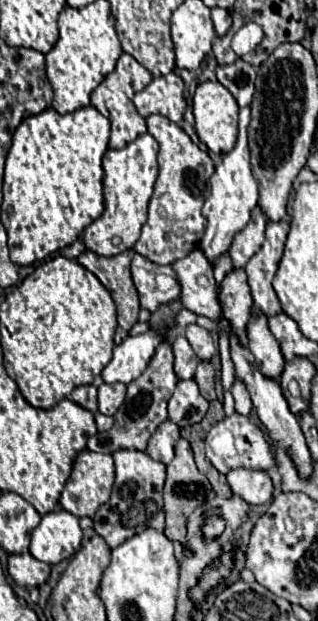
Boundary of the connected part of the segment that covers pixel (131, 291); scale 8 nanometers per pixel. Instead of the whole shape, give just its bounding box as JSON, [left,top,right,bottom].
[78,250,138,344]

